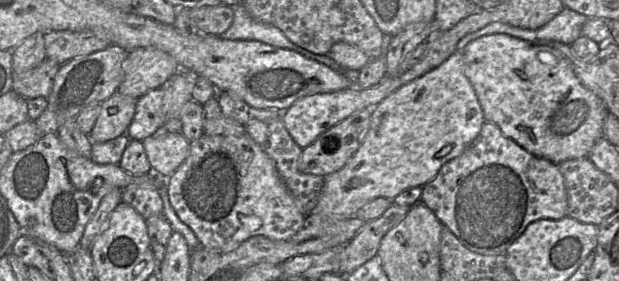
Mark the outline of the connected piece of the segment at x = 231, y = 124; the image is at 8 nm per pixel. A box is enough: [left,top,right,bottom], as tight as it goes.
[203,94,247,137]

